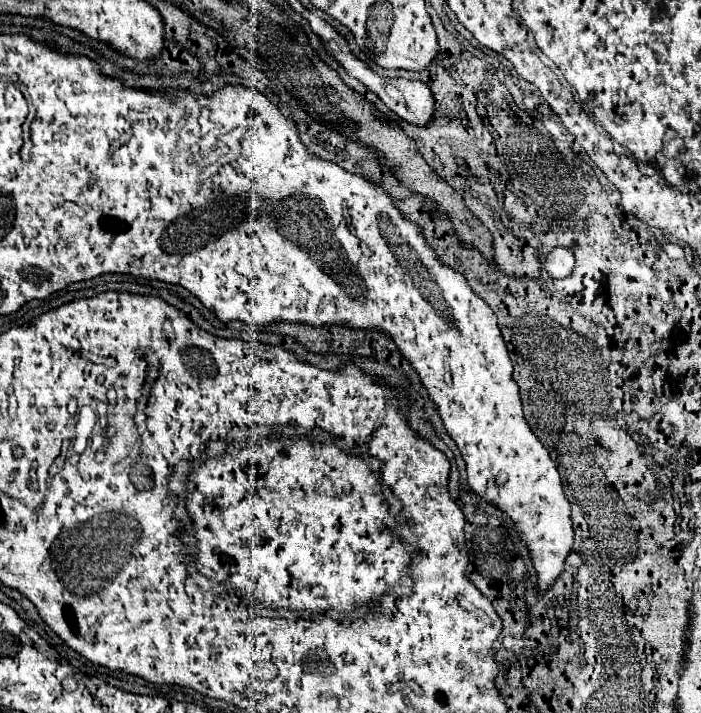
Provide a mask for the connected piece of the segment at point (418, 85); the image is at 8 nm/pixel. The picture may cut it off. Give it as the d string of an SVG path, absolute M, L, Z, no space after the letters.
M326 47L328 53L332 53L338 63L356 79L360 79L372 93L376 93L390 111L394 111L400 119L412 123L412 125L418 125L418 127L424 127L424 125L430 125L434 121L434 95L432 95L432 89L422 83L422 81L410 81L410 79L390 79L390 77L380 77L378 73L374 73L364 61L360 61L352 51L350 47Z

